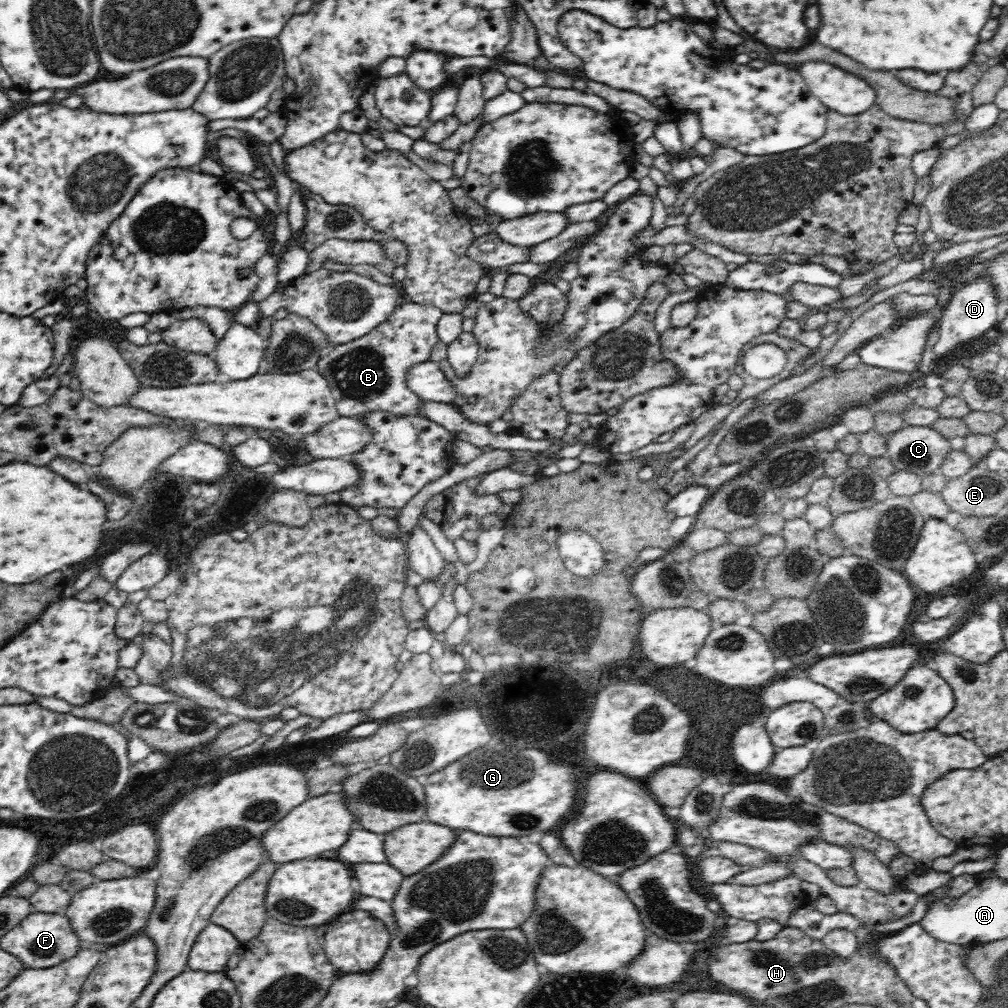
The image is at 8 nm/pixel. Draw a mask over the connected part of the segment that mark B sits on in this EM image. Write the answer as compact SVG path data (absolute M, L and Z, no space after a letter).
M405 299L382 324L367 335L346 344L333 345L328 354L322 355L316 361L314 369L328 381L339 416L353 417L367 412L388 411L394 415L412 414L420 418L419 406L424 400L407 389L405 376L408 368L429 360L430 351L439 341L436 324L442 315L443 312L436 307Z

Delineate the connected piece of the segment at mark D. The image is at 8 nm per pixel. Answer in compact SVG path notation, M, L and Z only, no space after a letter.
M988 273L972 277L952 295L941 314L941 337L933 348L936 356L949 353L957 344L974 340L977 336L982 336L987 330L997 329L994 328L999 324L996 308L998 308L998 293L996 293L994 279Z

